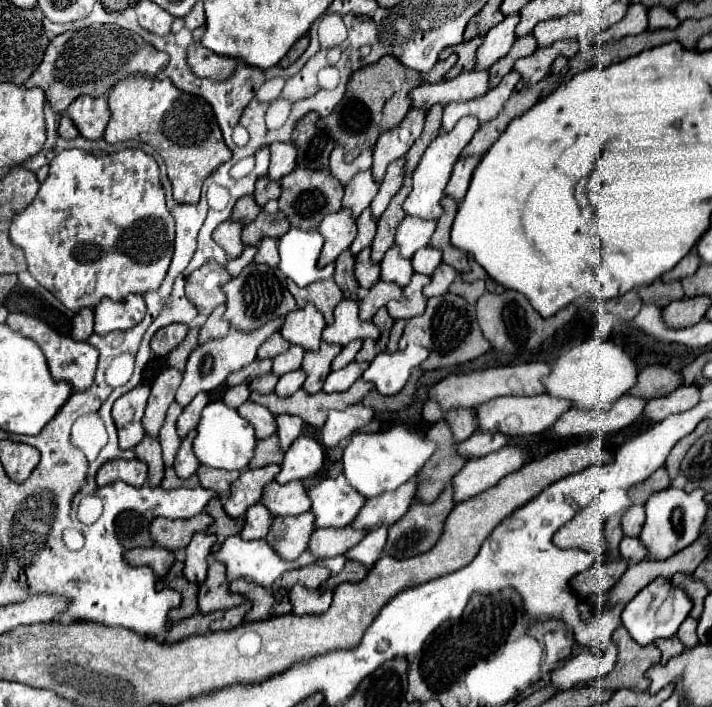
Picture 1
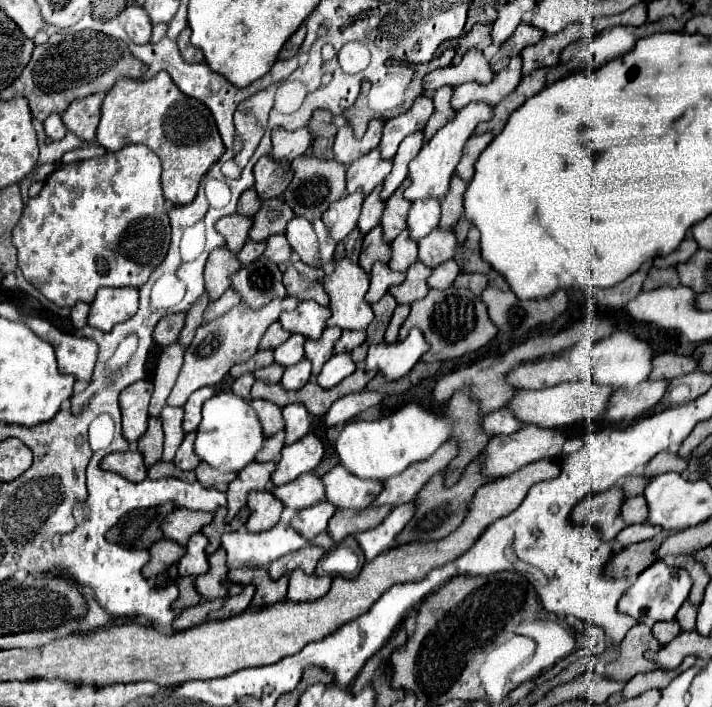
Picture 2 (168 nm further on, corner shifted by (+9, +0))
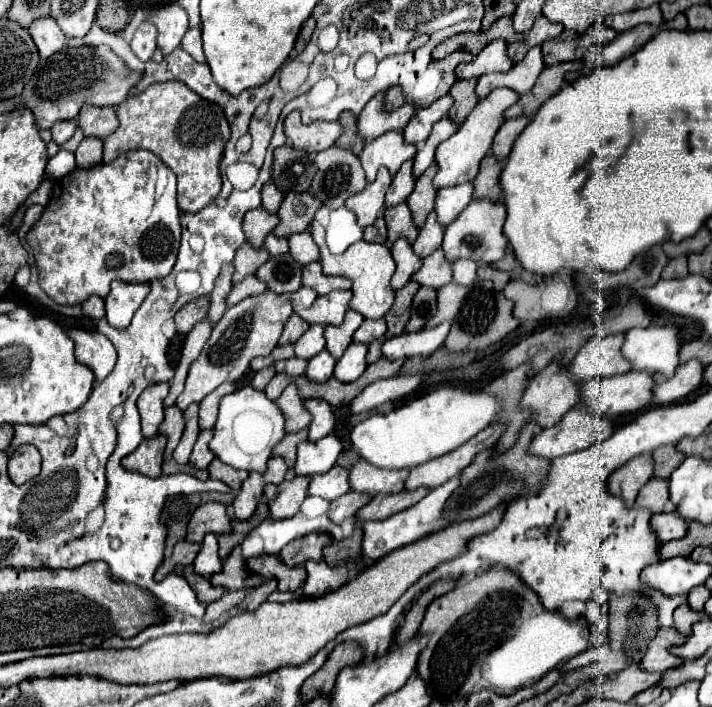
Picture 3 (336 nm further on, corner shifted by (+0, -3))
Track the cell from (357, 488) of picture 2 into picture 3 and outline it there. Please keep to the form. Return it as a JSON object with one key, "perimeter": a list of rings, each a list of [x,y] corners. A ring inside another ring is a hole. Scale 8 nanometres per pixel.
{"perimeter":[[[360,459],[350,471],[350,485],[354,491],[370,493],[370,495],[400,493],[404,489],[408,473],[410,473],[408,469],[386,471],[380,467],[370,467],[370,463],[366,463],[366,459]]]}

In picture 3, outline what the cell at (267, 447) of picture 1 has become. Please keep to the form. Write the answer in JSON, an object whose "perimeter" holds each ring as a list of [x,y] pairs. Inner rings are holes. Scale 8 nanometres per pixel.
{"perimeter":[[[302,429],[298,433],[288,433],[272,451],[272,455],[278,455],[286,461],[286,465],[292,469],[294,463],[296,463],[296,445],[300,441],[306,441],[308,439],[308,429]]]}

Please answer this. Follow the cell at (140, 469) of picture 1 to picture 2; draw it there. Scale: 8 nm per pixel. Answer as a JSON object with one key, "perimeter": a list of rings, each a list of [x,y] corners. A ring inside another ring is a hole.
{"perimeter":[[[123,452],[123,454],[111,454],[101,460],[101,470],[117,472],[129,482],[141,482],[147,476],[143,456],[141,452]]]}

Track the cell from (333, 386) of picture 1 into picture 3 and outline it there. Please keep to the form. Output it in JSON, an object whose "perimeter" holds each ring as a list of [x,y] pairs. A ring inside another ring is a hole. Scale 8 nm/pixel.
{"perimeter":[[[352,341],[348,345],[348,349],[344,351],[344,355],[338,359],[336,369],[334,369],[334,377],[338,381],[342,381],[342,383],[356,381],[366,371],[366,367],[368,367],[366,351],[368,351],[368,345]]]}

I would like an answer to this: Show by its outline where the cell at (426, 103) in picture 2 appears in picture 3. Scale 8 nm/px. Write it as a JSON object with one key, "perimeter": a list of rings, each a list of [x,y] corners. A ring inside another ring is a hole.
{"perimeter":[[[444,95],[444,97],[436,99],[430,107],[418,109],[418,113],[410,119],[410,123],[404,129],[404,139],[408,143],[414,143],[414,145],[426,141],[430,131],[432,131],[432,125],[448,115],[448,109],[452,107],[452,101],[454,99],[450,95]]]}

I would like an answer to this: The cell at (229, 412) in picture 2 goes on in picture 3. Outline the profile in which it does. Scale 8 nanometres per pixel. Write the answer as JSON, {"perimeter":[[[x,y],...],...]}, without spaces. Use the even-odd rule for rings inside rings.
{"perimeter":[[[246,385],[220,401],[220,415],[214,425],[214,439],[210,441],[210,449],[226,465],[244,471],[264,473],[268,459],[272,457],[274,445],[282,441],[282,437],[286,435],[284,421],[286,419],[280,407],[274,401],[270,401],[264,395],[264,391]]]}

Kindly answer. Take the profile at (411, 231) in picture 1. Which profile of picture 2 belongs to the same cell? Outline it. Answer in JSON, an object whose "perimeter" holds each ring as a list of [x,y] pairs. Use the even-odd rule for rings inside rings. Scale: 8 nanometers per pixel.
{"perimeter":[[[419,200],[411,204],[407,216],[407,232],[411,240],[421,240],[425,234],[433,232],[441,218],[439,200]]]}

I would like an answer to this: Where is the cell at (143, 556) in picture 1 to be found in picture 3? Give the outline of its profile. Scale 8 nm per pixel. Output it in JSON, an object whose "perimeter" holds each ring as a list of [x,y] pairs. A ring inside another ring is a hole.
{"perimeter":[[[180,541],[178,545],[174,545],[172,555],[166,557],[164,563],[158,567],[158,571],[156,571],[154,577],[160,581],[160,579],[164,579],[168,573],[172,573],[178,565],[190,565],[190,563],[196,559],[198,551],[200,551],[200,545],[190,543],[190,541]]]}

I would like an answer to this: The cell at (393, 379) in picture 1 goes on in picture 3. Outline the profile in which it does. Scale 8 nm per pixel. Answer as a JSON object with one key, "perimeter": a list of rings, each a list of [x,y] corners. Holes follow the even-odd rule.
{"perimeter":[[[442,323],[432,329],[402,333],[398,337],[390,337],[388,341],[384,341],[382,353],[386,359],[400,359],[400,357],[414,357],[414,355],[426,357],[444,345],[448,331],[450,331],[450,323]]]}

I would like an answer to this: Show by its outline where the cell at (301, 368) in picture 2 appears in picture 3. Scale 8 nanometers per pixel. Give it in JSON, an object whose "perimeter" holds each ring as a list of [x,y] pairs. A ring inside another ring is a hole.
{"perimeter":[[[320,351],[316,357],[312,357],[312,359],[308,361],[306,375],[308,375],[310,381],[324,383],[326,379],[332,377],[332,373],[334,373],[334,365],[336,365],[336,359],[334,359],[328,351]]]}

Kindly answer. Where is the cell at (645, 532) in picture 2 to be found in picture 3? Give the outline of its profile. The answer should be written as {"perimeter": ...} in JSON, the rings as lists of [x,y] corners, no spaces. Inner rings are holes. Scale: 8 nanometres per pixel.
{"perimeter":[[[676,511],[652,515],[652,527],[654,527],[660,543],[668,543],[668,541],[680,539],[680,537],[684,537],[686,531],[688,531],[686,519],[682,519]]]}

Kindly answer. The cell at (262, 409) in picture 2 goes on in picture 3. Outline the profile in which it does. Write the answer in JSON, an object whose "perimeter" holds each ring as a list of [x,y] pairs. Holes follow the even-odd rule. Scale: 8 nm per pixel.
{"perimeter":[[[288,385],[276,403],[286,415],[286,433],[296,433],[310,425],[312,415],[306,411],[304,401],[294,385]]]}

